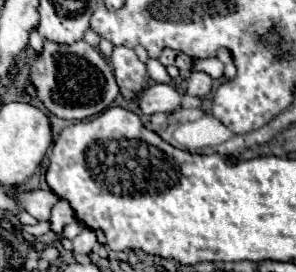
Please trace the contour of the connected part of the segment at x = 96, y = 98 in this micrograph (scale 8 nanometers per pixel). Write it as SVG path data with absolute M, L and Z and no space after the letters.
M46 40L42 52L30 58L28 66L28 84L34 88L32 98L44 104L50 114L64 120L84 120L96 116L110 108L120 94L114 72L104 54L98 48L92 48L86 40L78 40L66 46Z

